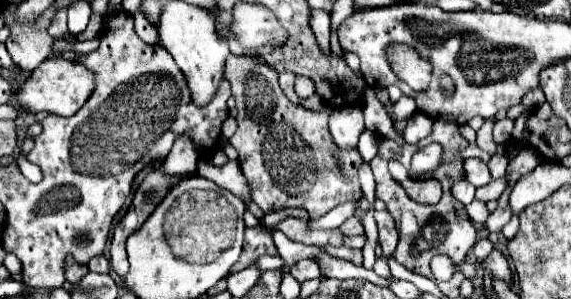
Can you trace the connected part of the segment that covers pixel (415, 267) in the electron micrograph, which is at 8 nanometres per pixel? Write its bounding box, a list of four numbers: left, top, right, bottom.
[369,136,477,278]

